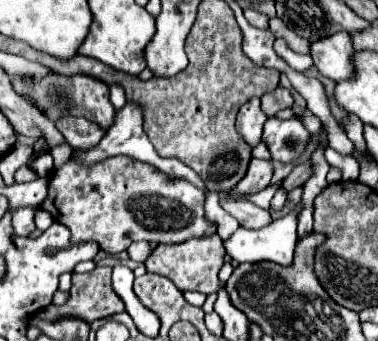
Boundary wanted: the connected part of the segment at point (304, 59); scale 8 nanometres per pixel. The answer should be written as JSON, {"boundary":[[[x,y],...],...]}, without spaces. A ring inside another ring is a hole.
{"boundary":[[[277,40],[277,56],[279,58],[283,58],[293,70],[297,70],[297,72],[305,72],[305,70],[309,70],[311,66],[313,66],[313,60],[311,60],[311,56],[309,54],[293,54],[285,44],[283,44],[283,40]]]}

